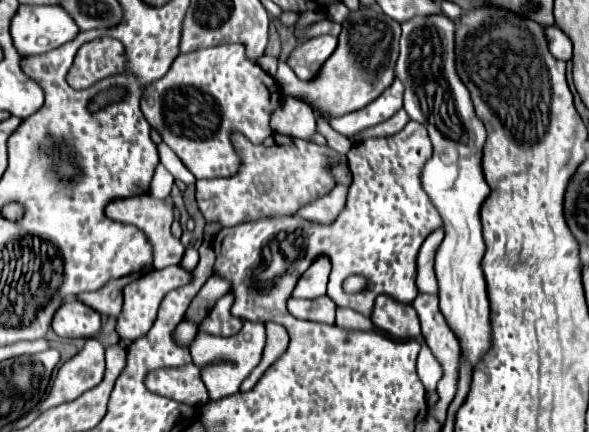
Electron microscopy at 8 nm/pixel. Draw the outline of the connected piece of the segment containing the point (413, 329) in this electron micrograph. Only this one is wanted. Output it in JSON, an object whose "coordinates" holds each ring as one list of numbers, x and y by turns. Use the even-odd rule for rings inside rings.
{"coordinates":[[378,296,372,312,372,322,376,328,388,332,394,338,418,338,420,322,412,306,390,300,388,296]]}

